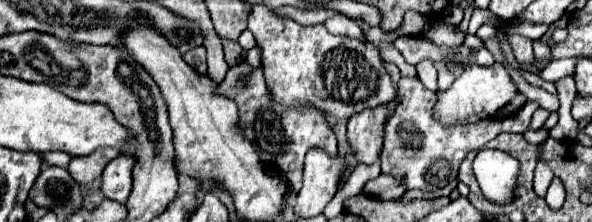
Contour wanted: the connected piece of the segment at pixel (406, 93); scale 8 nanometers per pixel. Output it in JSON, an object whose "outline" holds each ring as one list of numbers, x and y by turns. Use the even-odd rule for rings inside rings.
{"outline":[[401,77,397,87,399,87,399,105,395,115,385,125,381,167,383,167,383,173,393,175,399,181,405,181,407,189,437,191,445,187,457,177,459,165,469,151,481,149,499,133,525,133,533,111,539,107,537,101,527,101,515,115,505,115,505,119,489,117,471,125,441,127,431,115,437,95,425,89,419,77]]}

